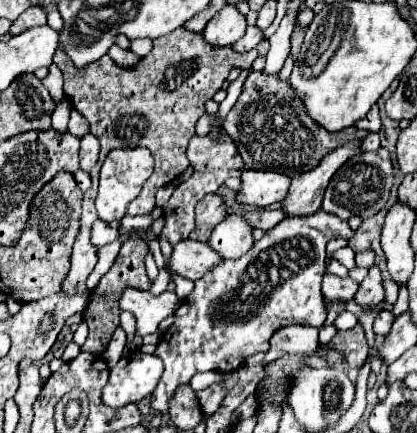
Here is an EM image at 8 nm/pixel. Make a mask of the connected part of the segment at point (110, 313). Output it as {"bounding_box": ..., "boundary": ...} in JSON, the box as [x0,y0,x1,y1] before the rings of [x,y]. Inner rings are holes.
{"bounding_box":[82,239,150,355],"boundary":[[[134,239],[134,241],[126,241],[112,265],[112,269],[100,279],[98,287],[90,293],[90,303],[86,307],[86,315],[84,315],[84,321],[88,323],[88,329],[90,329],[90,335],[86,339],[86,343],[82,345],[82,351],[88,351],[92,355],[100,355],[104,345],[110,341],[114,329],[118,327],[118,315],[120,315],[120,309],[118,309],[118,297],[120,293],[126,289],[126,287],[136,287],[136,289],[150,289],[150,279],[146,277],[146,267],[144,267],[144,259],[148,255],[148,243],[146,241],[140,241],[140,239]]]}

